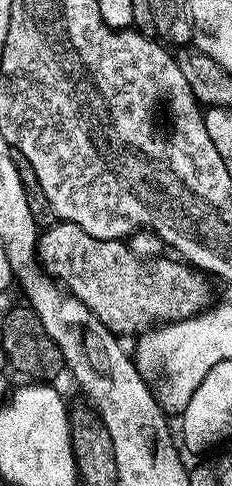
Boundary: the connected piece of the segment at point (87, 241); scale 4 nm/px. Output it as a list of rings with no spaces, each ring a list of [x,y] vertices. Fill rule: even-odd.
[[[57,221],[46,228],[40,234],[36,256],[52,279],[120,337],[140,335],[156,325],[191,319],[213,303],[210,278],[198,268],[167,255],[155,256],[148,263],[133,254],[124,240],[93,237],[73,222]]]

